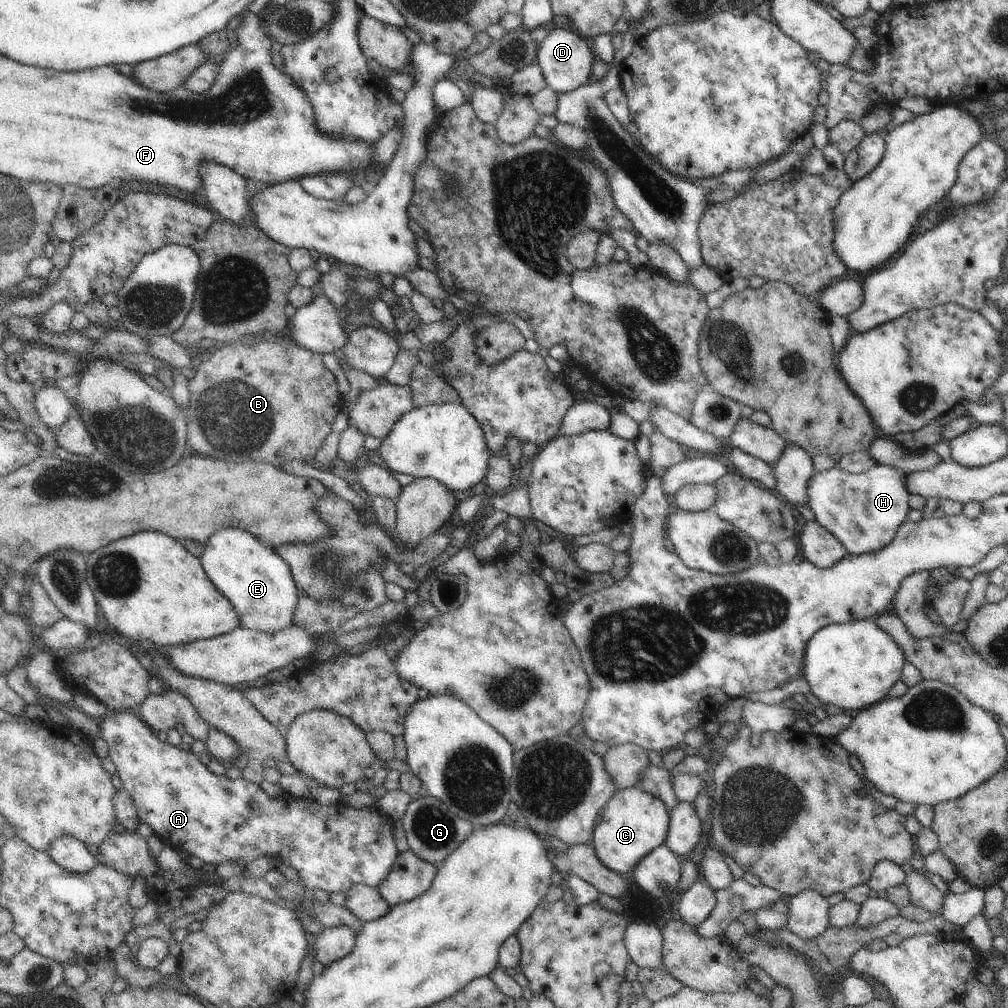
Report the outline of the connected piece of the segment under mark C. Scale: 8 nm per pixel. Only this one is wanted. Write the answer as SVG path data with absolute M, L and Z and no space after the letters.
M636 786L616 791L605 804L593 830L596 856L610 870L625 876L632 874L642 858L665 842L669 822L670 811L658 796Z

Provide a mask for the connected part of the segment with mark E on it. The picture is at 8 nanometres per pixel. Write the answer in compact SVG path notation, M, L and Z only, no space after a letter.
M226 528L210 536L199 559L210 582L234 606L240 628L274 634L292 626L298 589L290 565L271 546L256 540L254 534Z

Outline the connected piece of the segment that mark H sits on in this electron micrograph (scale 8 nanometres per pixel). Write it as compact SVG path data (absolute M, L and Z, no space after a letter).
M838 465L815 473L808 480L808 502L814 513L815 520L826 530L829 530L846 548L847 552L854 555L866 552L876 552L890 544L900 525L906 521L909 505L909 492L906 488L906 475L910 472L898 470L890 465L874 465L863 473L850 473Z

